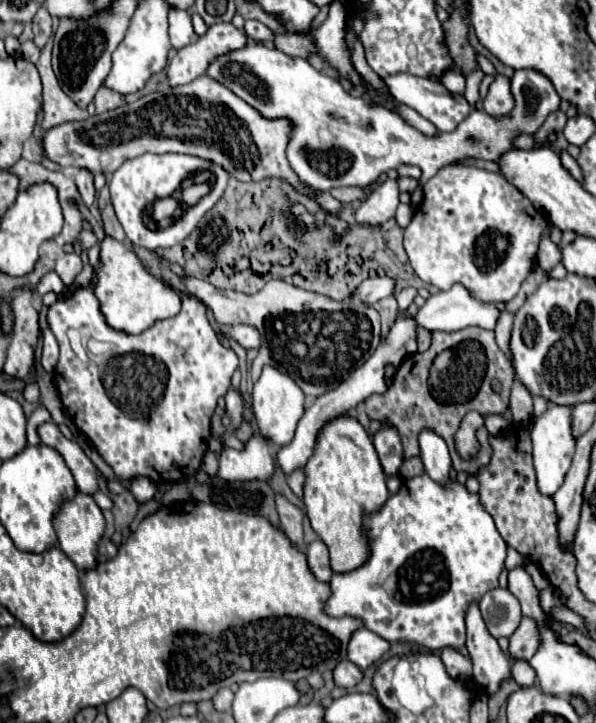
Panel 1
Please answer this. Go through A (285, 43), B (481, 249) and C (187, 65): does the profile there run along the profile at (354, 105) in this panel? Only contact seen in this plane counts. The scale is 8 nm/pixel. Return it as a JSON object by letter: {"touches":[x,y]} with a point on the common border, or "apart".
{"A":{"touches":[289,55]},"B":{"touches":[431,177]},"C":{"touches":[223,56]}}

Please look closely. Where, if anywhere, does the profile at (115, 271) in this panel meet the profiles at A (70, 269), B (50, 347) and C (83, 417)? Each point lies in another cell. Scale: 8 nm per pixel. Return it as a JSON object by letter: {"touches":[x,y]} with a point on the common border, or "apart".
{"A":"apart","B":"apart","C":{"touches":[120,329]}}

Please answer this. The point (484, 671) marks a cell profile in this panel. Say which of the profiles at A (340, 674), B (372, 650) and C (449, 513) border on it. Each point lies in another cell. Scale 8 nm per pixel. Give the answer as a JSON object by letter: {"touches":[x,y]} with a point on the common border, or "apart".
{"A":"apart","B":"apart","C":{"touches":[464,619]}}

